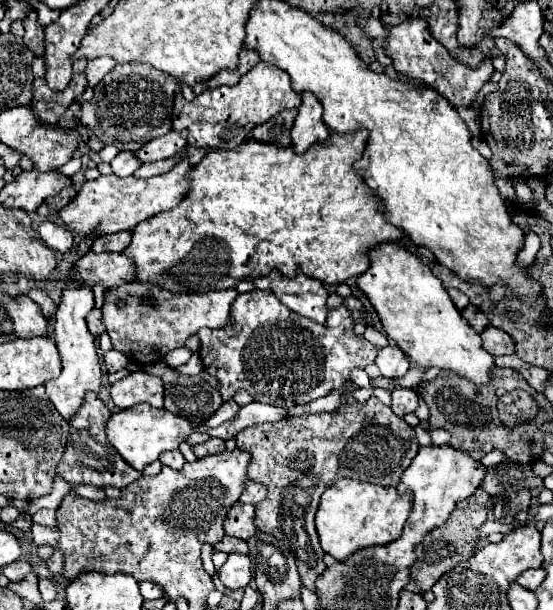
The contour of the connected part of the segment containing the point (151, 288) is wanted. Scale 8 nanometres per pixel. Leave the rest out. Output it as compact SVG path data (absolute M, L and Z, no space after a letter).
M124 283L116 289L106 291L102 305L102 323L112 339L112 347L124 353L130 361L138 365L152 365L164 361L166 353L184 347L188 337L196 335L202 327L222 329L230 323L232 301L236 299L236 289L210 291L210 293L170 293L160 291L152 283Z

